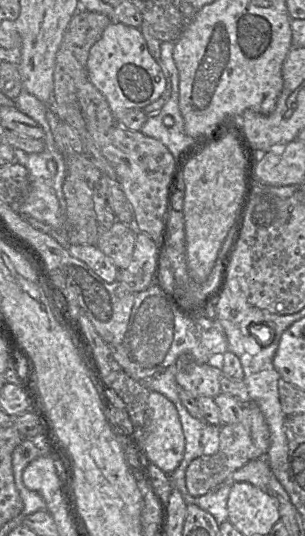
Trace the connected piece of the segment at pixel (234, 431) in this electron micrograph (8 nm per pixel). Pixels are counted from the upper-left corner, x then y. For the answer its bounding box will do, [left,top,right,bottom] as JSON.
[185,402,269,497]

